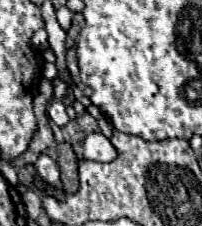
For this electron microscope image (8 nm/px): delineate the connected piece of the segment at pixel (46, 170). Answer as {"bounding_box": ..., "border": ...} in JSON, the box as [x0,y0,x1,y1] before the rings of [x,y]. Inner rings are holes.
{"bounding_box":[35,154,59,184],"border":[[[41,154],[41,156],[37,158],[35,170],[37,170],[37,174],[39,174],[45,182],[49,182],[49,184],[57,184],[57,182],[59,182],[59,166],[57,166],[57,162],[51,160],[47,154]]]}

